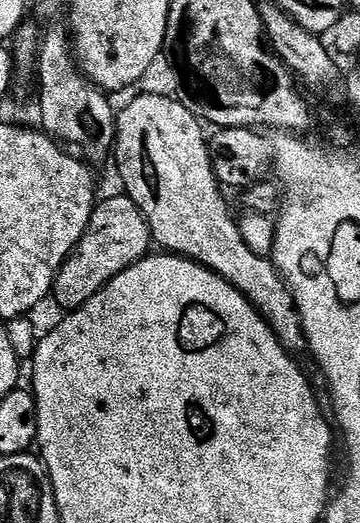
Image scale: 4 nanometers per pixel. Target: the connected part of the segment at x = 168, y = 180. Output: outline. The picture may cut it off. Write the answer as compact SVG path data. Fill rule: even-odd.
M137 95L125 108L120 108L115 119L117 137L115 140L115 163L121 174L121 183L124 194L128 195L143 213L149 226L152 242L157 243L162 252L181 255L185 259L194 259L207 269L211 269L219 277L223 277L251 305L268 321L269 328L277 335L278 341L290 353L304 352L307 344L305 334L301 328L301 318L297 312L295 301L291 297L289 288L281 278L272 258L261 258L247 247L243 241L238 220L233 220L225 199L221 196L223 187L217 182L212 169L212 158L209 156L209 142L202 120L196 119L176 97L170 95Z

